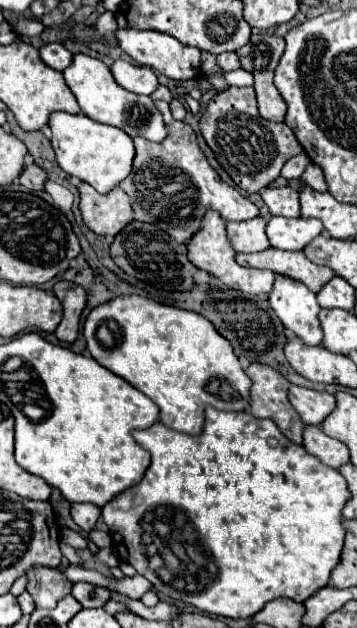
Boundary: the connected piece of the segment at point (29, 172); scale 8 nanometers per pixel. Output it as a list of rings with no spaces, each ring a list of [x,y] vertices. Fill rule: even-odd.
[[[31,163],[31,165],[27,165],[27,167],[23,169],[19,181],[21,181],[21,185],[27,187],[29,191],[37,193],[37,191],[43,191],[45,181],[47,181],[47,173],[45,173],[41,167],[37,167],[37,165]]]

